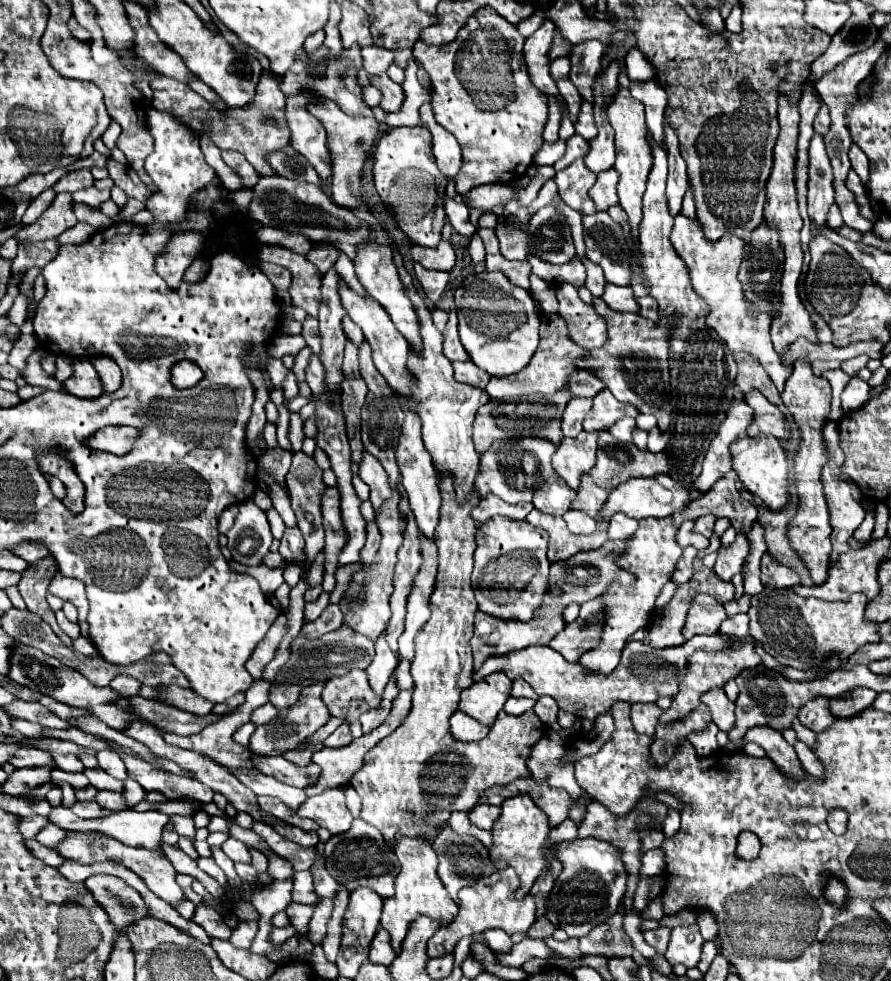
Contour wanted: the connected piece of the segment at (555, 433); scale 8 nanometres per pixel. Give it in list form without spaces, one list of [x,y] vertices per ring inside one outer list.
[[[562,387],[558,393],[552,395],[550,403],[536,403],[536,405],[526,405],[522,415],[508,415],[508,413],[498,413],[498,401],[490,401],[486,405],[482,405],[476,413],[476,421],[474,421],[474,445],[478,453],[484,453],[492,447],[494,441],[498,439],[522,439],[522,437],[540,437],[540,439],[548,439],[550,443],[554,443],[556,447],[562,443],[562,413],[566,403],[570,401],[570,389]]]

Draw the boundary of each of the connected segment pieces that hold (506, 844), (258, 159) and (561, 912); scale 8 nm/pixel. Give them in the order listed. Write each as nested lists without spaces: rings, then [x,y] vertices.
[[[516,795],[510,797],[502,803],[502,815],[500,819],[494,823],[492,829],[494,835],[494,849],[490,853],[494,865],[498,869],[504,867],[514,867],[518,877],[520,877],[520,891],[518,893],[528,893],[532,883],[546,871],[550,871],[550,861],[548,857],[554,857],[554,847],[556,843],[548,843],[548,835],[550,835],[550,823],[546,813],[534,803],[534,799],[530,795]]]
[[[264,71],[262,79],[256,87],[256,97],[248,105],[238,107],[238,109],[226,107],[224,111],[218,111],[216,107],[212,107],[204,97],[194,93],[186,83],[174,81],[172,77],[156,77],[150,81],[150,87],[154,93],[152,105],[156,109],[174,113],[184,123],[188,123],[190,129],[194,129],[194,133],[200,133],[200,131],[208,131],[208,135],[212,133],[212,141],[220,149],[236,149],[236,151],[244,153],[260,177],[274,177],[276,173],[268,165],[266,157],[278,149],[284,149],[289,144],[290,127],[288,127],[288,121],[284,115],[286,97],[278,89],[278,81],[272,75],[274,75],[272,71]]]
[[[586,837],[558,843],[558,861],[562,861],[564,869],[548,897],[546,917],[550,917],[558,929],[564,929],[568,937],[584,937],[618,911],[628,877],[626,867],[622,865],[622,855],[616,855],[616,847],[612,843]]]

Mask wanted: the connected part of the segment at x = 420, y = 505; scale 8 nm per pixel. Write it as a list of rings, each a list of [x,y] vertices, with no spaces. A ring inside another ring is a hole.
[[[402,401],[402,407],[406,411],[406,421],[402,425],[402,435],[398,441],[398,449],[396,449],[396,459],[400,465],[400,475],[402,475],[402,485],[408,493],[410,499],[410,509],[416,517],[416,523],[420,527],[420,531],[424,533],[426,539],[436,541],[436,527],[438,527],[438,511],[440,511],[440,487],[438,487],[438,473],[434,473],[434,465],[430,461],[430,455],[426,453],[426,447],[422,445],[422,423],[418,417],[414,417],[414,413],[410,413],[406,409],[406,403]]]

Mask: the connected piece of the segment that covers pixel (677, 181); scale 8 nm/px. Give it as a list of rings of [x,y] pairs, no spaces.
[[[664,117],[664,145],[666,145],[666,153],[668,153],[666,197],[668,197],[670,213],[676,215],[682,209],[682,197],[688,189],[688,173],[686,173],[686,163],[680,155],[676,131],[670,127],[668,117]]]

